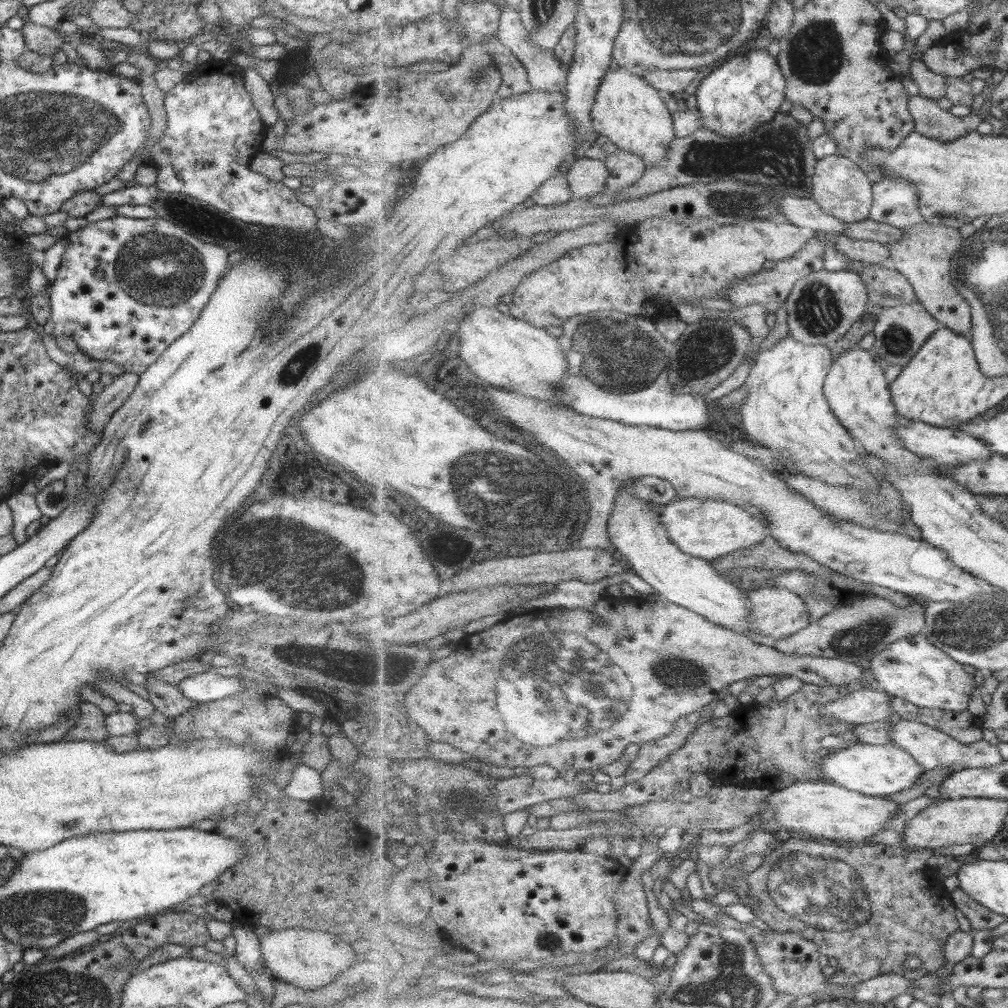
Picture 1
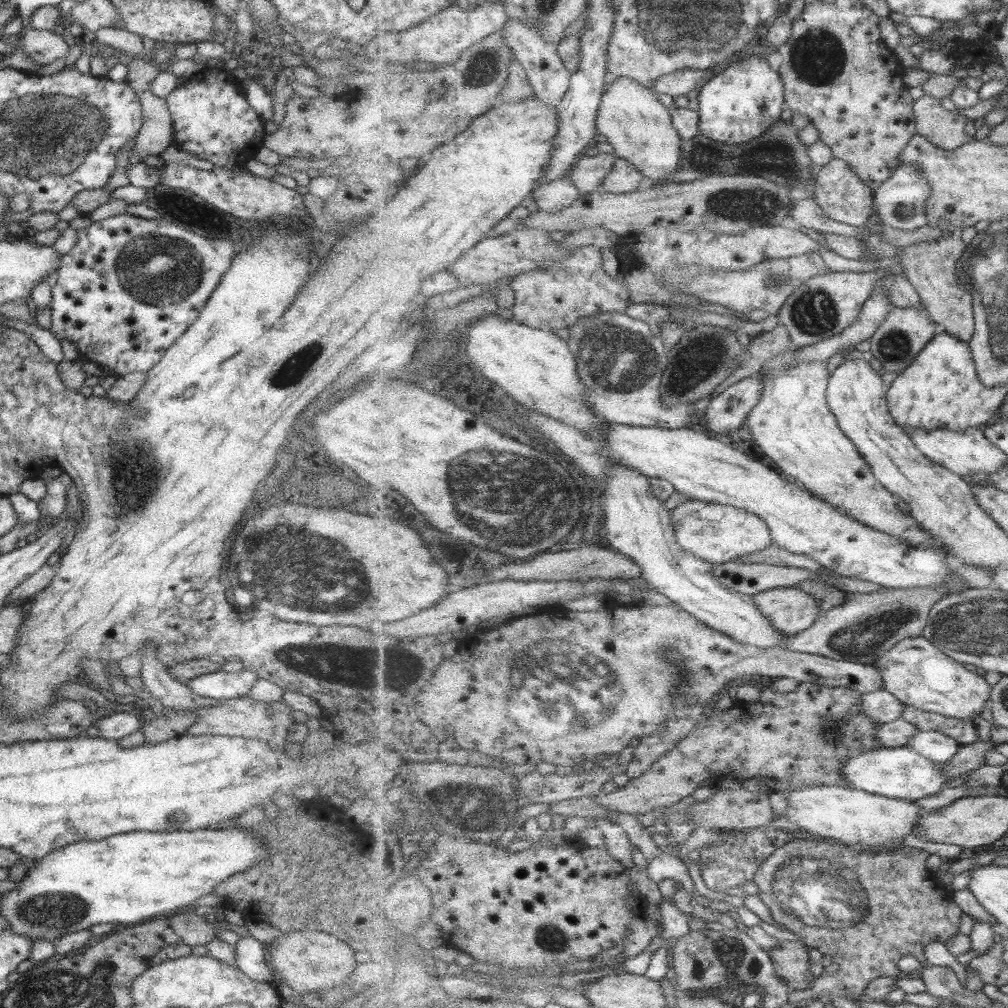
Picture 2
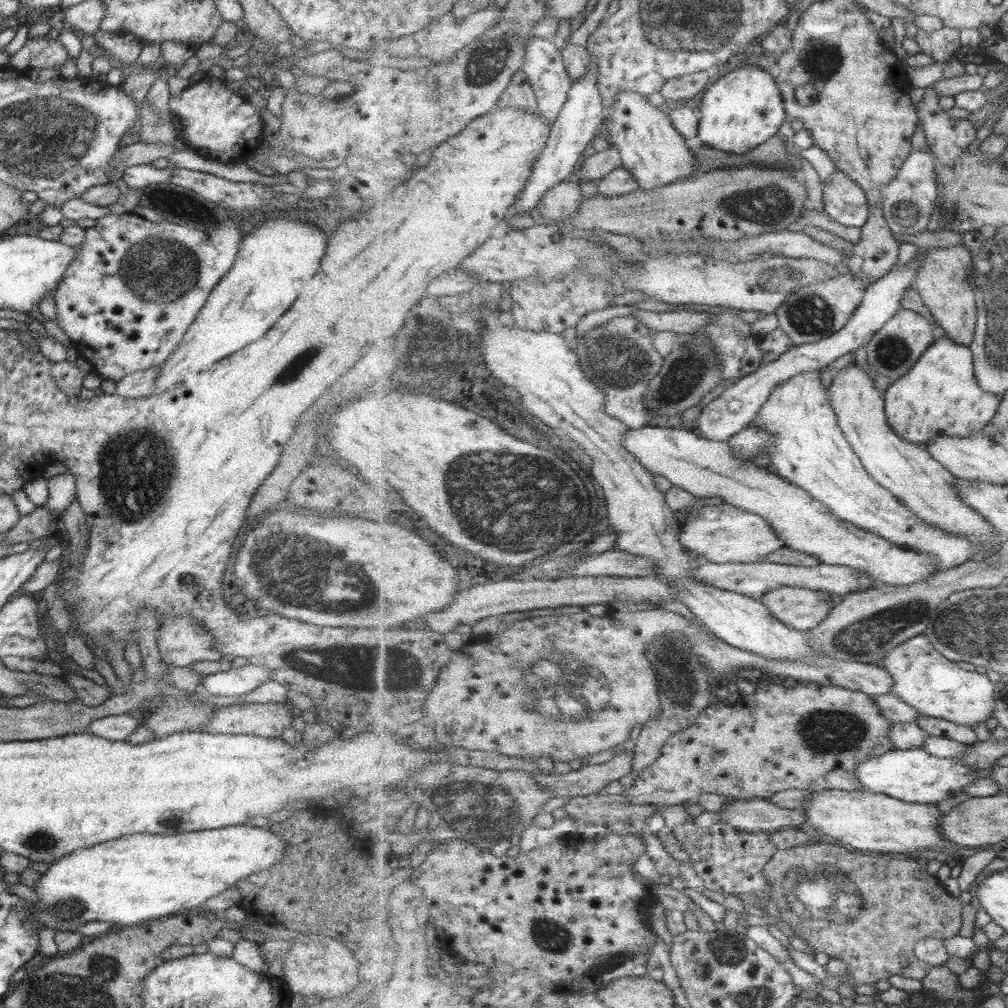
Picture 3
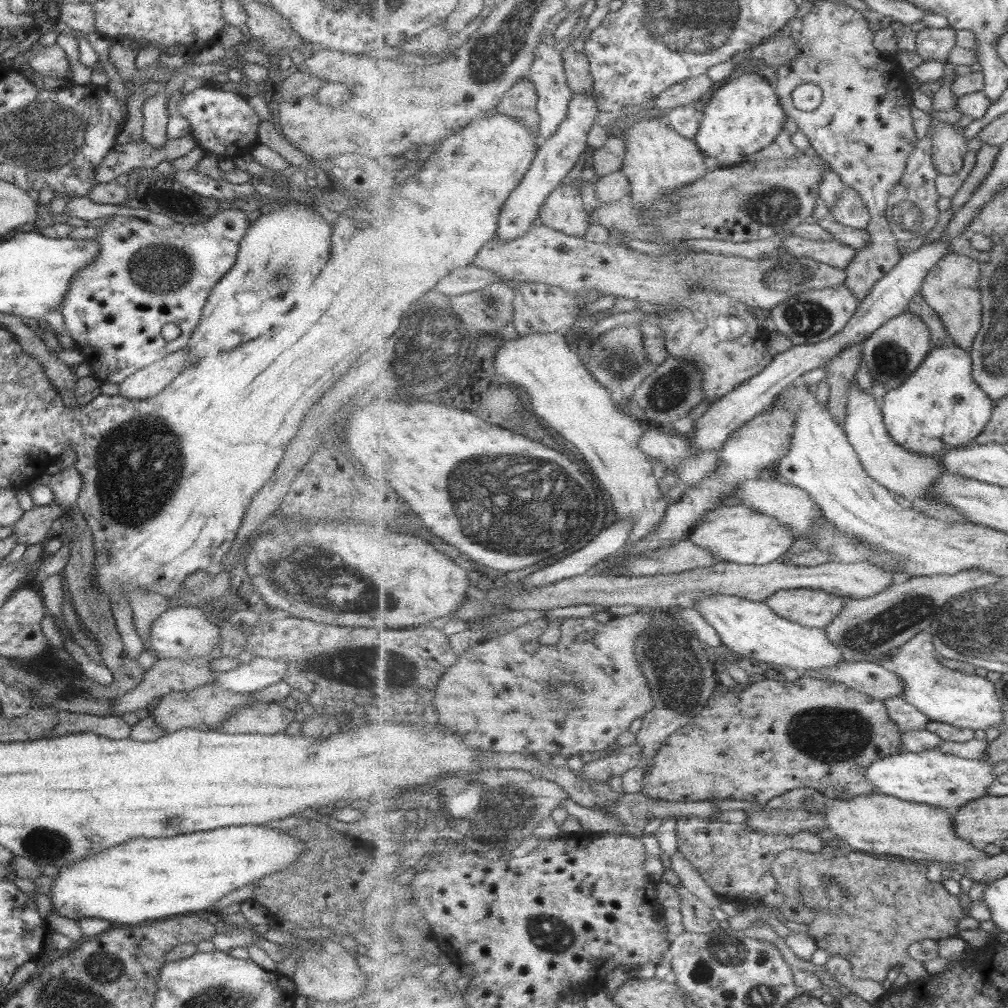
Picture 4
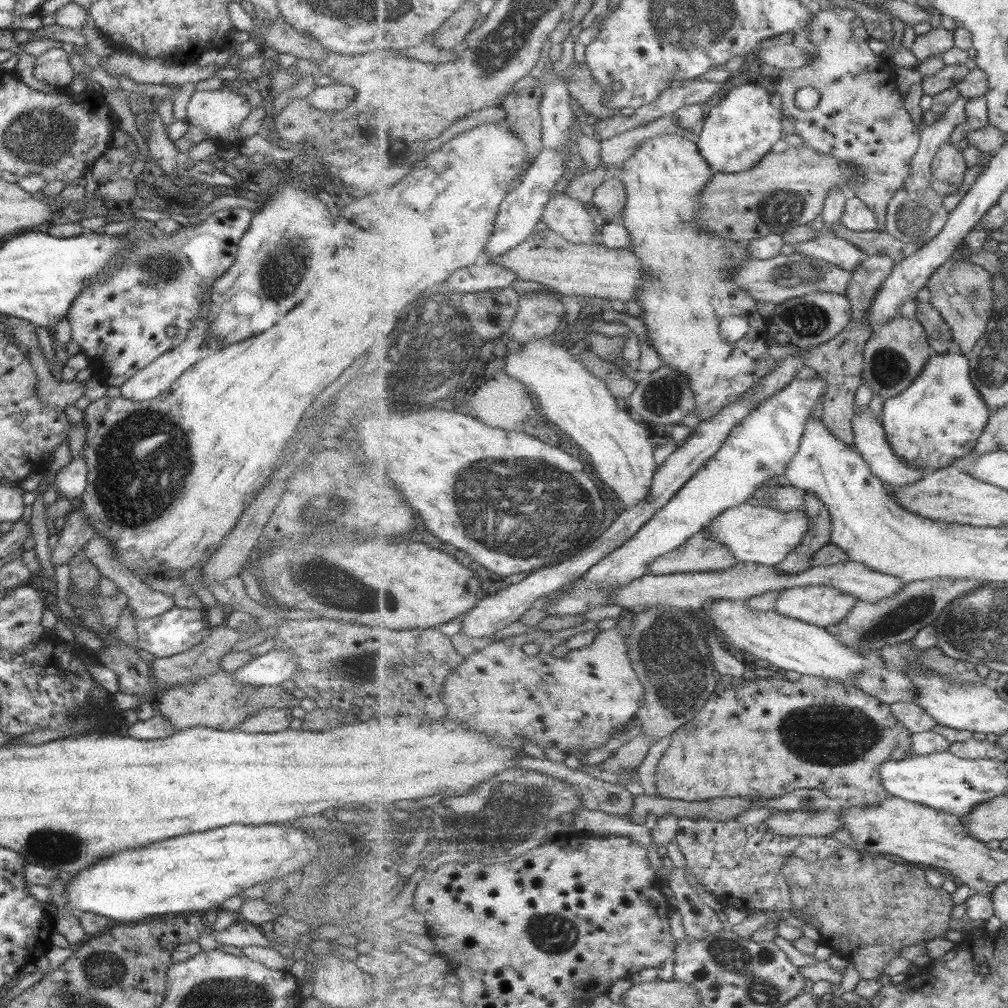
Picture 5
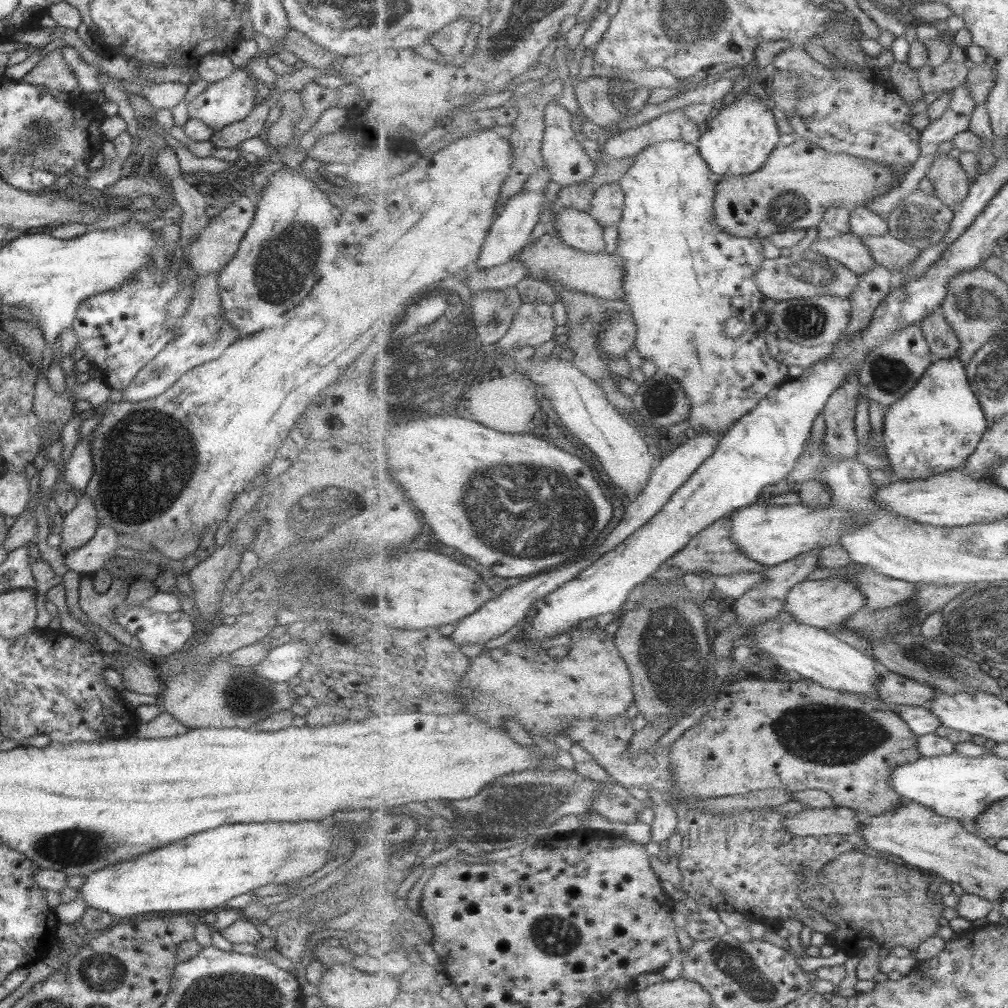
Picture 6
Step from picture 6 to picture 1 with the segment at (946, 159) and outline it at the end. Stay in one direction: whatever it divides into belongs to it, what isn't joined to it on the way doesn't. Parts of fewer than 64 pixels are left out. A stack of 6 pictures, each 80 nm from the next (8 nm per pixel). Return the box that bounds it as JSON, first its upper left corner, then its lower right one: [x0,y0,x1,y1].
[909,95,985,140]

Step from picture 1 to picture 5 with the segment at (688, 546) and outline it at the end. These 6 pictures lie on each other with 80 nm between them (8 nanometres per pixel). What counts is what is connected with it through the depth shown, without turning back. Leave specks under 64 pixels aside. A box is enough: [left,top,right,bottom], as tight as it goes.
[705,504,809,566]

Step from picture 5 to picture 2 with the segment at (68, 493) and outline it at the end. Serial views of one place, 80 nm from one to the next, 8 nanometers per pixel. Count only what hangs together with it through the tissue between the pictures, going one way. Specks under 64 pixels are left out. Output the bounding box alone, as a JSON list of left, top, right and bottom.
[37,473,72,520]

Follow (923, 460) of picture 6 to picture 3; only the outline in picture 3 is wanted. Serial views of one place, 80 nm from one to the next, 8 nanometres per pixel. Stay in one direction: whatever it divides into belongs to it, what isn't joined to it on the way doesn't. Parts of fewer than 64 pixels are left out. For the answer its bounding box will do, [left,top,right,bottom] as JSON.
[884,334,1002,446]

